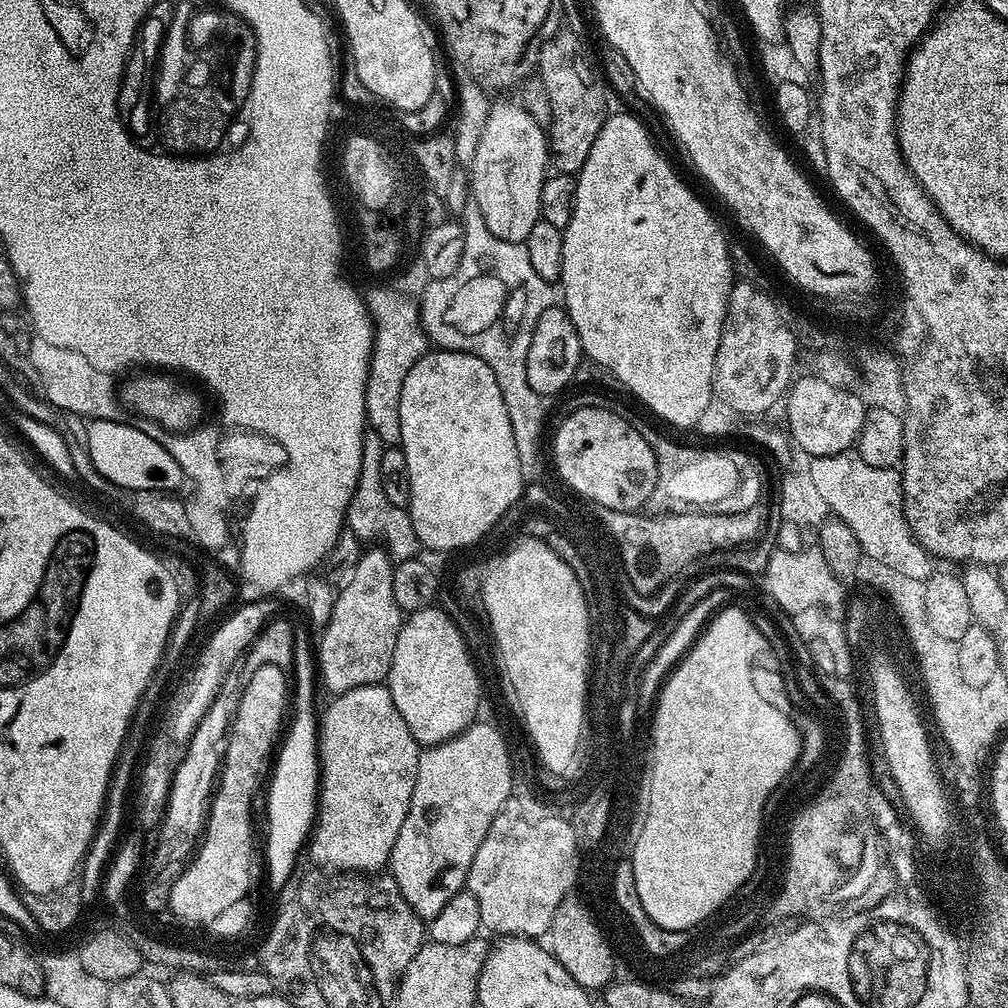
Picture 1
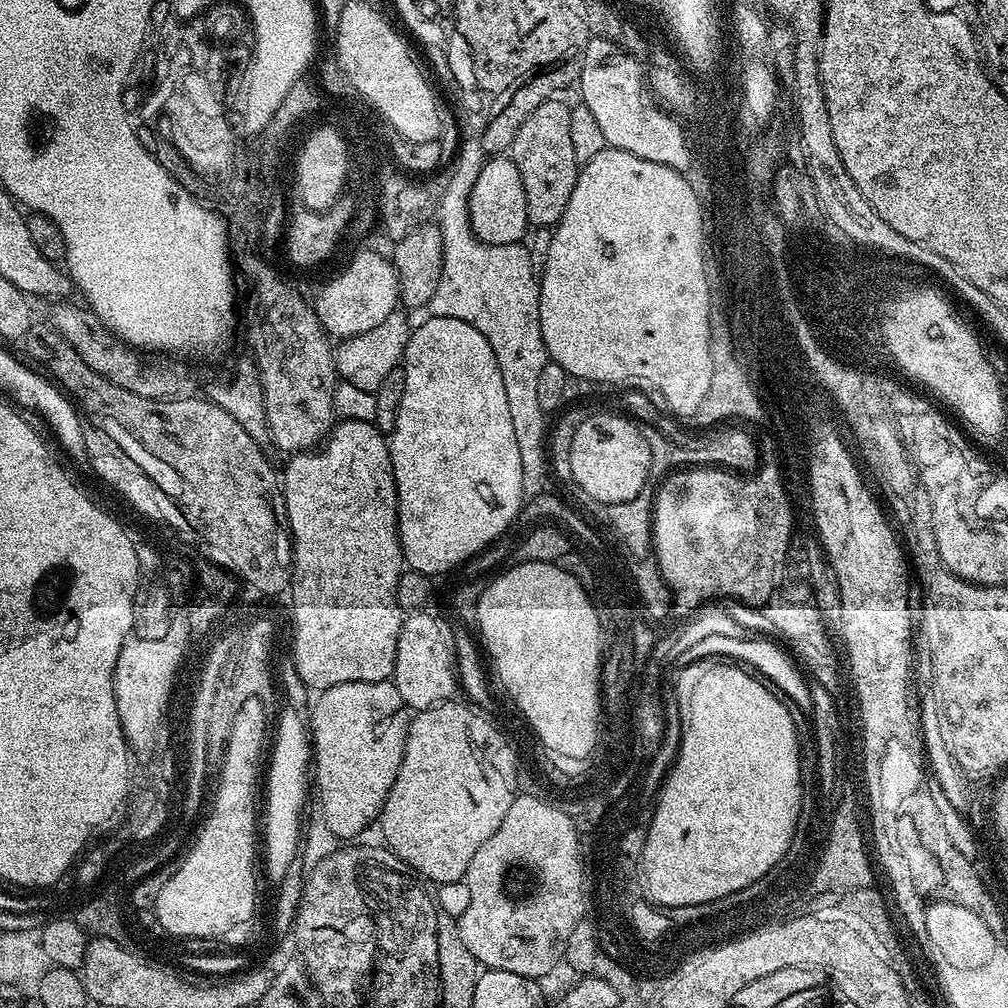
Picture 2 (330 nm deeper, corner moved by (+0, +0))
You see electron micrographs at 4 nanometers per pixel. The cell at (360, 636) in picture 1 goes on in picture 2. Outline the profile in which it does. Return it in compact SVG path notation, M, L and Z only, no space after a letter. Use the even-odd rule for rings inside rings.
M341 419L332 428L326 439L315 450L295 453L292 460L282 468L282 510L288 516L288 530L292 538L292 608L290 615L294 625L292 654L295 656L297 674L301 682L309 689L323 690L335 684L346 682L382 682L391 680L396 651L398 650L398 634L402 630L402 622L406 615L396 602L396 587L400 575L406 570L404 552L400 548L400 515L396 512L396 479L392 473L392 453L385 433L370 420Z

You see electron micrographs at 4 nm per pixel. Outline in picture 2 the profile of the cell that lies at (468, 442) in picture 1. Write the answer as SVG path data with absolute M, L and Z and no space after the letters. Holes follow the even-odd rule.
M429 315L415 329L411 329L408 345L404 351L404 389L402 402L396 411L396 428L390 434L392 473L396 479L396 512L400 515L400 548L404 552L407 567L414 572L423 572L436 578L439 572L468 560L472 555L484 552L492 541L500 538L512 527L525 503L522 486L522 458L518 455L518 442L514 438L514 425L510 423L510 405L506 402L506 386L502 386L502 370L498 370L498 358L490 350L490 342L470 322L458 318L442 318Z

